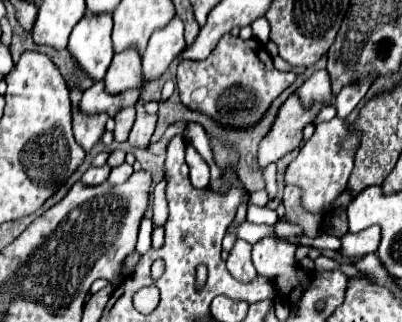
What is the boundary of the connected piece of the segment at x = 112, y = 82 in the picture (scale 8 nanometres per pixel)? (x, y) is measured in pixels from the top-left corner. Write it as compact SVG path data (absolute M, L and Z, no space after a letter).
M126 49L126 53L116 53L104 77L106 91L120 93L126 89L134 89L140 81L142 81L140 53L134 53L134 49Z

